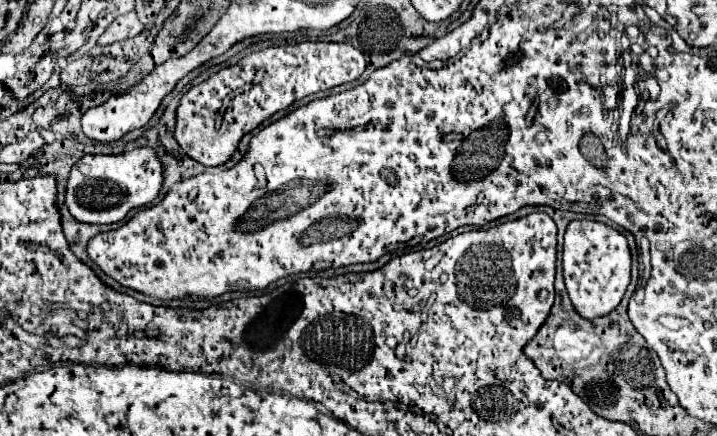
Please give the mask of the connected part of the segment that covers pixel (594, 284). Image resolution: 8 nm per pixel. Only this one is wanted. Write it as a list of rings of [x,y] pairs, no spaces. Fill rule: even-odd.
[[[573,220],[565,232],[563,276],[569,298],[583,318],[591,320],[609,314],[617,308],[631,282],[631,250],[627,238],[607,224]]]

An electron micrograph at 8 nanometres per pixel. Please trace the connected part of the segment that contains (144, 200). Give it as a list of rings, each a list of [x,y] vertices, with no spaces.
[[[135,148],[123,154],[95,154],[83,156],[67,180],[65,204],[77,220],[87,224],[115,224],[121,222],[129,210],[143,208],[159,196],[165,170],[155,148]]]

